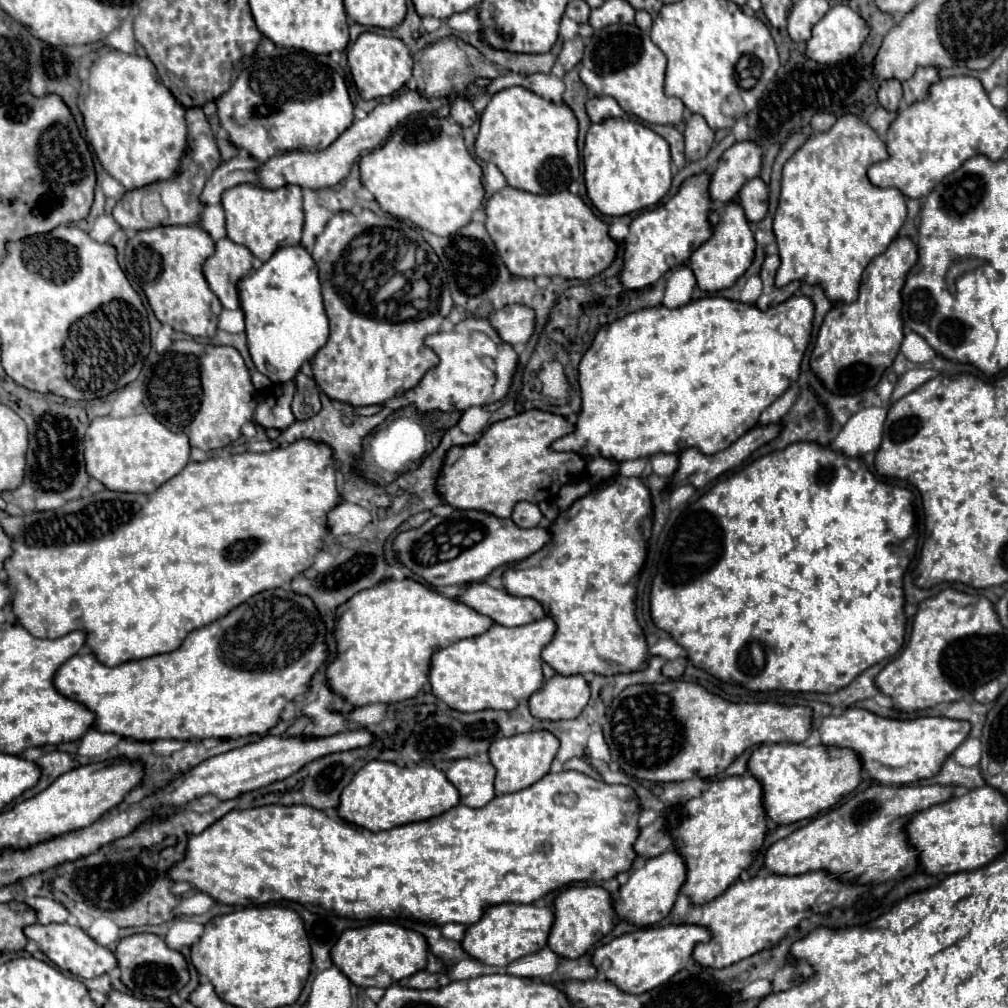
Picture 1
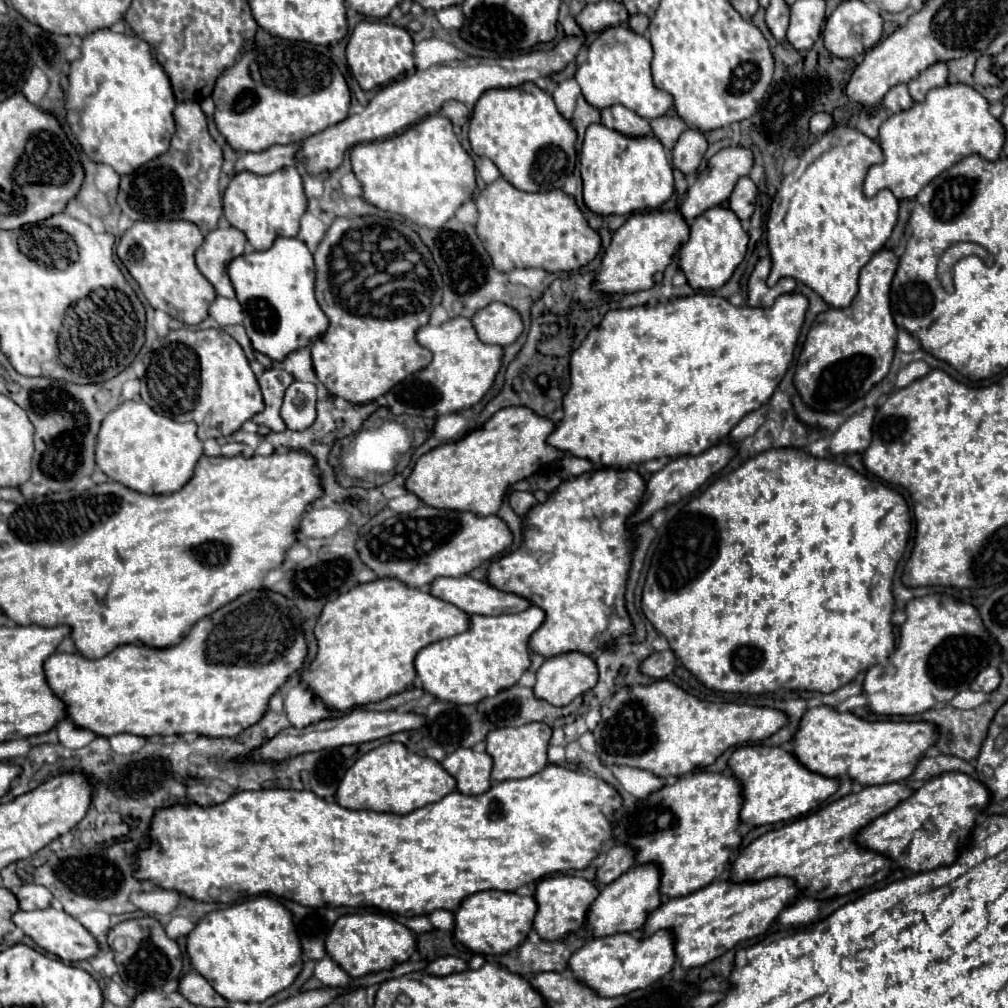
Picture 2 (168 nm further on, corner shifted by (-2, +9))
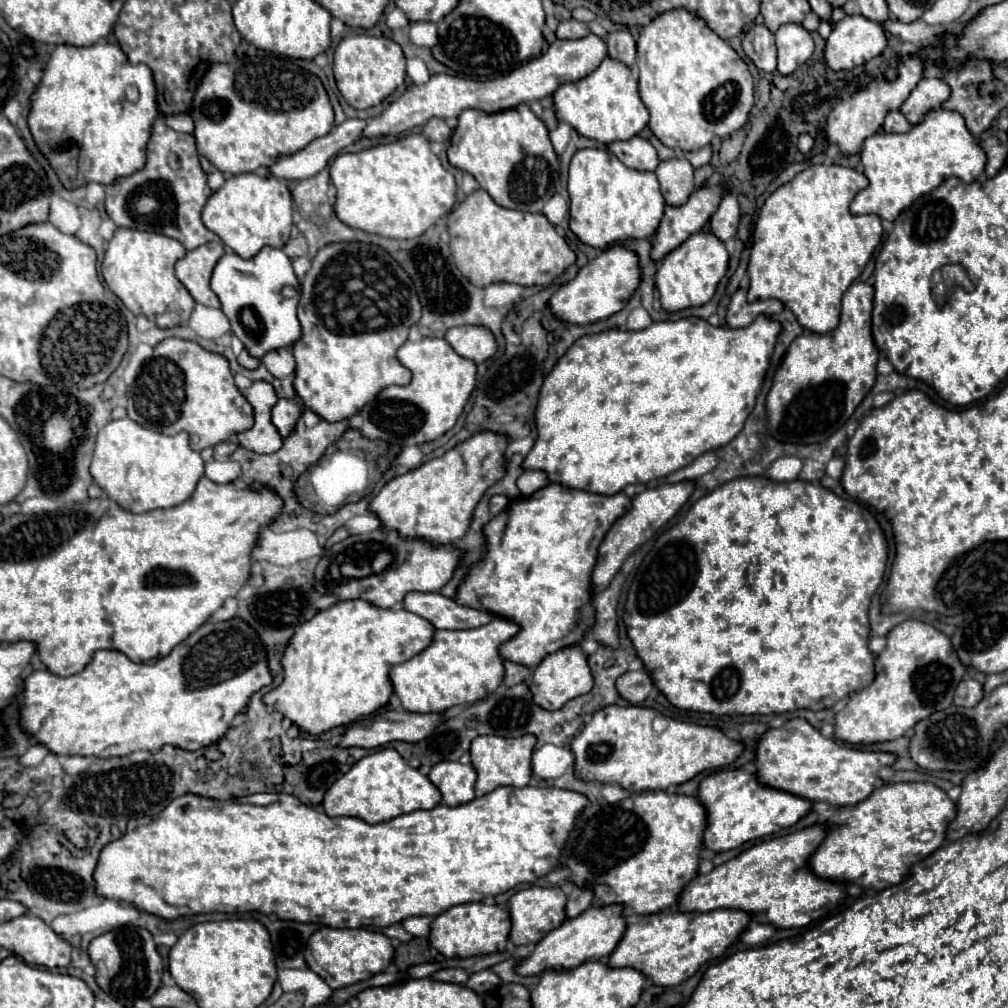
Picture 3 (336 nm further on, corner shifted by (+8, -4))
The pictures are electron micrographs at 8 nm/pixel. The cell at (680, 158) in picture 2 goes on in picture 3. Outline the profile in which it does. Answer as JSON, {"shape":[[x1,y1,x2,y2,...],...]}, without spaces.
{"shape":[[674,157,668,161,660,161,656,177,668,205,686,203,690,193,694,191,694,167,688,159]]}

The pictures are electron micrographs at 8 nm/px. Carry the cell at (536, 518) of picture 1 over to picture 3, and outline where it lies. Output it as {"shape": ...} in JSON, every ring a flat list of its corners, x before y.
{"shape":[[494,495,494,497,490,499,490,513,492,513,492,515,498,515,498,513,506,511,508,505,510,505,510,499,508,499,508,497,504,497,504,495]]}

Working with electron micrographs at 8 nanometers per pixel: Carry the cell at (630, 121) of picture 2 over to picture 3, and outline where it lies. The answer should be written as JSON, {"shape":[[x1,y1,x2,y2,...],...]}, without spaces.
{"shape":[[640,135,628,141,612,141,608,145,608,151,616,155,624,165,638,171,654,171,656,165,660,163,652,143,648,139,642,139]]}

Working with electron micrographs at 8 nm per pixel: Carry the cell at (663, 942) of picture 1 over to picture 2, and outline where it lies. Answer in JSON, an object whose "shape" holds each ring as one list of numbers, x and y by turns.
{"shape":[[660,930,648,938,634,938,632,934,614,934,598,940,588,940,568,960,568,970,574,980,586,984,602,998,624,996,634,990,648,988,658,978,668,974,676,962,672,932]]}

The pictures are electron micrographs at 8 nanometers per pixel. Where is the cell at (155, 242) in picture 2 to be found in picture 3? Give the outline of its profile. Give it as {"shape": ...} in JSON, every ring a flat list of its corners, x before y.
{"shape":[[118,229,108,243,102,263,104,281,134,315,144,315,160,329,186,325,196,301,192,301,192,297,188,297,188,289,176,281,174,265,184,257,184,253,184,245,172,237,136,229]]}

